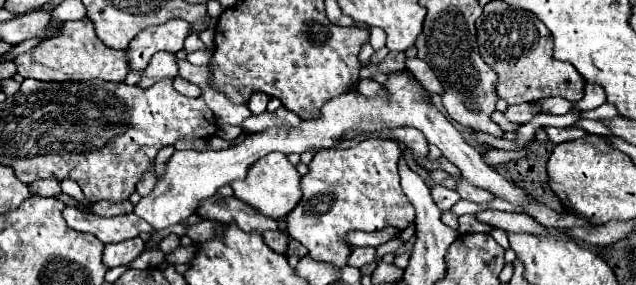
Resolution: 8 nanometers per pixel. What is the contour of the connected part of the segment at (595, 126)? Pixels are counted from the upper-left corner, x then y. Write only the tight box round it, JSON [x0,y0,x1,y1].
[577,119,611,135]

